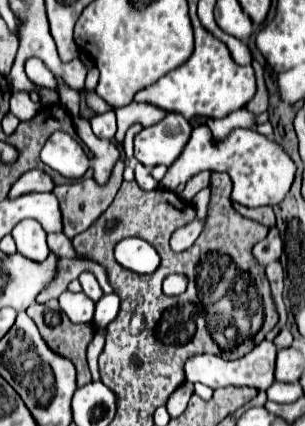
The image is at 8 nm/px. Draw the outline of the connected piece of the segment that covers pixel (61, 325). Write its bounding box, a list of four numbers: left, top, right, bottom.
[32,307,94,387]

